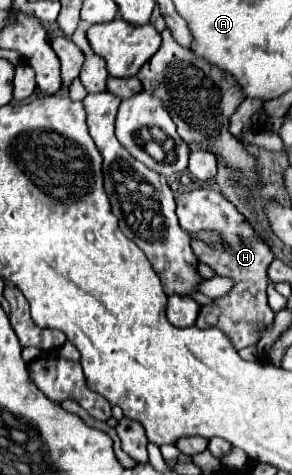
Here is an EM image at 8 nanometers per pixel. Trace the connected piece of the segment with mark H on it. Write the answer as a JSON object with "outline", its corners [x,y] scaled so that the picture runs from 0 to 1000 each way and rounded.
{"outline":[[[661,398],[640,406],[606,411],[606,457],[620,478],[654,491],[661,499],[682,486],[736,486],[764,499],[764,524],[723,524],[709,512],[688,512],[668,503],[668,512],[654,512],[675,545],[688,554],[709,554],[736,579],[750,583],[784,583],[798,587],[798,608],[764,621],[743,625],[723,642],[695,642],[675,667],[675,688],[702,693],[702,688],[743,688],[764,701],[777,701],[805,726],[805,735],[832,735],[853,726],[880,726],[894,697],[914,693],[935,672],[942,659],[928,655],[921,638],[914,638],[914,566],[928,558],[928,549],[942,545],[935,528],[921,524],[921,516],[873,495],[866,478],[839,465],[839,457],[805,440],[805,432],[791,423],[777,423],[750,402],[729,398]]]}

